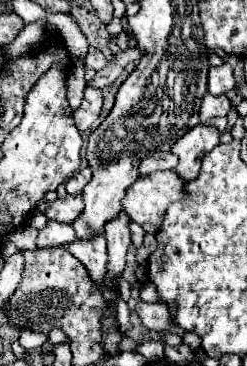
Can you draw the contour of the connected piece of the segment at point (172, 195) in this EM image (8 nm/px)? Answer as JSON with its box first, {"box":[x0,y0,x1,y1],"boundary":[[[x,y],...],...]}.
{"box":[123,171,183,233],"boundary":[[[175,171],[141,175],[123,197],[123,213],[139,223],[145,233],[157,233],[167,205],[183,197],[183,179]]]}

